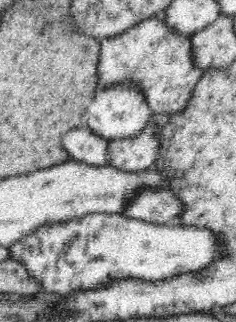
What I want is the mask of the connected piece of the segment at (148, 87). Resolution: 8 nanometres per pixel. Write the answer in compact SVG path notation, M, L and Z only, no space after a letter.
M145 19L111 38L99 38L98 88L131 81L143 93L149 109L157 114L175 114L187 108L195 84L204 74L193 65L191 35L175 33L165 21Z

